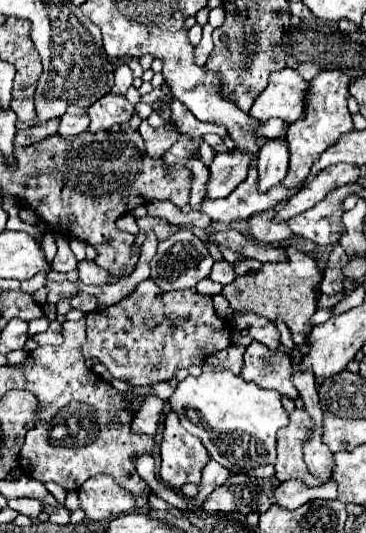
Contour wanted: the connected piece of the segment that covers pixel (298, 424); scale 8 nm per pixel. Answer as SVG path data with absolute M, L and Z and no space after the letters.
M293 410L289 416L289 424L279 430L277 436L277 460L275 460L275 478L283 480L303 480L307 486L319 486L321 482L309 474L301 444L307 436L307 430L313 426L313 420L303 410Z

